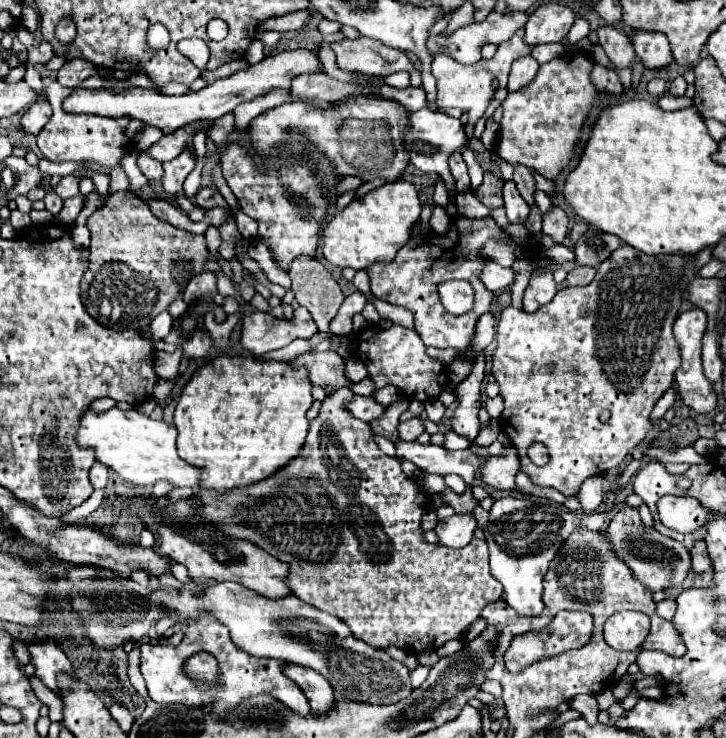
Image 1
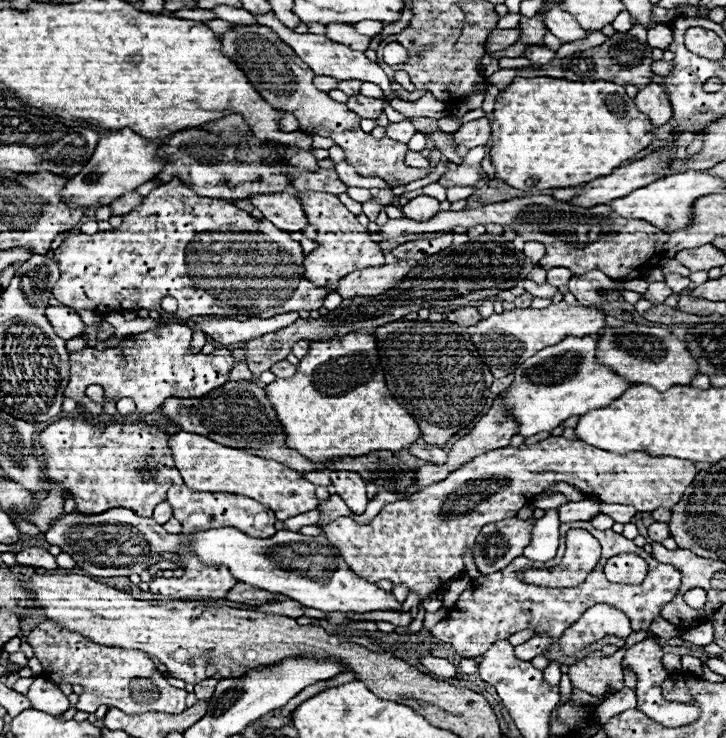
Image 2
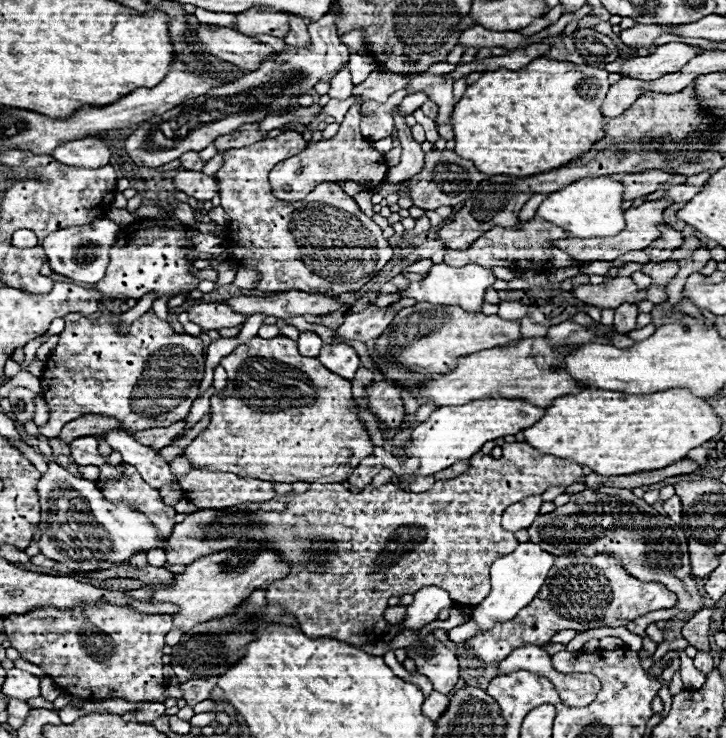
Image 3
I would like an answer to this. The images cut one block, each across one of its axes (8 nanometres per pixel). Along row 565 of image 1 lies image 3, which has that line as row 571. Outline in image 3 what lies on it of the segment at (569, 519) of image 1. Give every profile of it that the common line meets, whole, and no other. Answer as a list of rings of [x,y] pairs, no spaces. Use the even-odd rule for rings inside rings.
[[[520,542],[520,546],[512,554],[506,554],[506,556],[500,556],[498,560],[494,560],[494,564],[490,568],[492,588],[490,588],[488,598],[484,598],[484,602],[480,602],[472,608],[470,618],[464,624],[460,624],[448,632],[450,640],[456,644],[464,644],[478,632],[490,630],[494,624],[514,618],[524,606],[528,606],[536,598],[536,594],[540,592],[540,588],[546,582],[550,568],[554,566],[554,560],[556,560],[554,554],[544,552],[534,542]]]

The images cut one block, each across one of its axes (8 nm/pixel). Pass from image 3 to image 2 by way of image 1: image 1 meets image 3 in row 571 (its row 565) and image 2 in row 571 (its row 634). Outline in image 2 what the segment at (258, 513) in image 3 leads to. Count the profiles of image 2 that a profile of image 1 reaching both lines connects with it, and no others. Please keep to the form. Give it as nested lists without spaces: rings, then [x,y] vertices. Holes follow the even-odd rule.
[[[550,436],[530,446],[506,446],[490,450],[488,454],[480,454],[472,462],[464,464],[460,470],[452,472],[446,480],[426,486],[404,500],[386,504],[372,522],[358,524],[352,518],[338,518],[336,522],[324,526],[324,534],[334,546],[342,550],[344,560],[348,560],[352,570],[362,578],[368,578],[370,582],[390,580],[394,584],[406,584],[412,592],[418,592],[422,598],[426,598],[446,582],[454,580],[454,576],[464,572],[462,550],[466,546],[474,546],[482,526],[490,522],[500,522],[504,518],[514,518],[518,510],[526,504],[526,500],[532,500],[532,496],[544,492],[556,482],[576,486],[584,494],[596,496],[600,502],[606,504],[626,504],[634,506],[638,512],[654,512],[660,506],[676,506],[676,502],[680,502],[680,498],[684,496],[684,490],[694,482],[696,474],[698,468],[694,466],[694,462],[680,462],[678,458],[660,458],[650,454],[612,454],[582,440]]]

